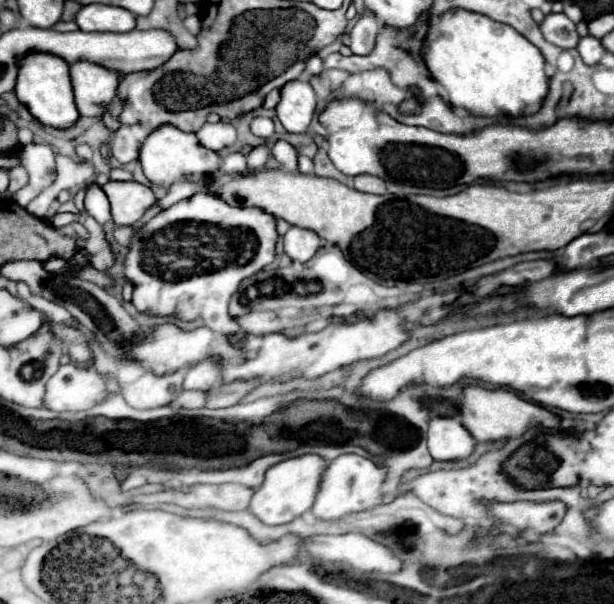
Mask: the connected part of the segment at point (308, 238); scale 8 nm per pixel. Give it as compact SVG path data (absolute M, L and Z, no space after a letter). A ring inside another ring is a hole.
M290 226L290 230L284 234L284 252L298 262L306 262L314 256L314 252L322 246L322 240L312 232L304 228Z

